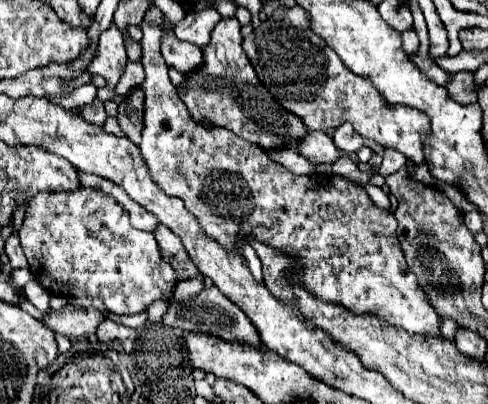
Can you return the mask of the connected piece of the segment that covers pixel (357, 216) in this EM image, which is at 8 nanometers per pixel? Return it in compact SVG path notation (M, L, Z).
M142 24L142 66L146 70L146 80L142 86L146 86L146 104L144 104L144 130L142 130L142 142L140 142L140 150L142 150L142 158L144 162L148 164L150 168L150 174L154 178L154 182L162 188L162 190L168 190L170 196L178 196L178 198L184 198L186 200L186 210L190 214L194 214L194 218L202 224L204 232L214 238L218 244L222 244L226 250L232 250L232 252L238 252L242 254L240 246L246 244L248 240L256 240L256 242L262 242L270 248L282 248L286 254L290 254L298 268L296 270L288 270L284 274L284 278L290 282L290 284L300 284L304 286L312 296L318 296L320 300L324 302L334 302L334 304L342 304L346 306L350 312L354 314L368 314L368 316L378 316L380 320L384 320L386 324L394 324L396 328L402 328L410 334L432 334L432 336L442 336L440 334L440 316L436 314L434 306L430 304L430 300L426 300L426 294L424 290L418 286L414 274L408 270L406 266L406 260L404 260L404 254L400 250L400 242L398 242L398 236L396 236L396 218L390 210L382 210L378 208L366 194L366 190L356 184L356 182L350 182L348 178L342 178L342 176L324 176L324 174L312 174L312 176L296 176L292 174L290 170L286 170L282 164L274 162L266 152L264 148L260 148L258 144L252 144L248 140L242 140L238 138L234 132L230 132L228 128L204 128L200 124L196 124L186 106L182 104L182 100L178 98L176 94L176 88L174 84L170 82L168 78L168 66L160 54L160 26L154 26L154 24Z

